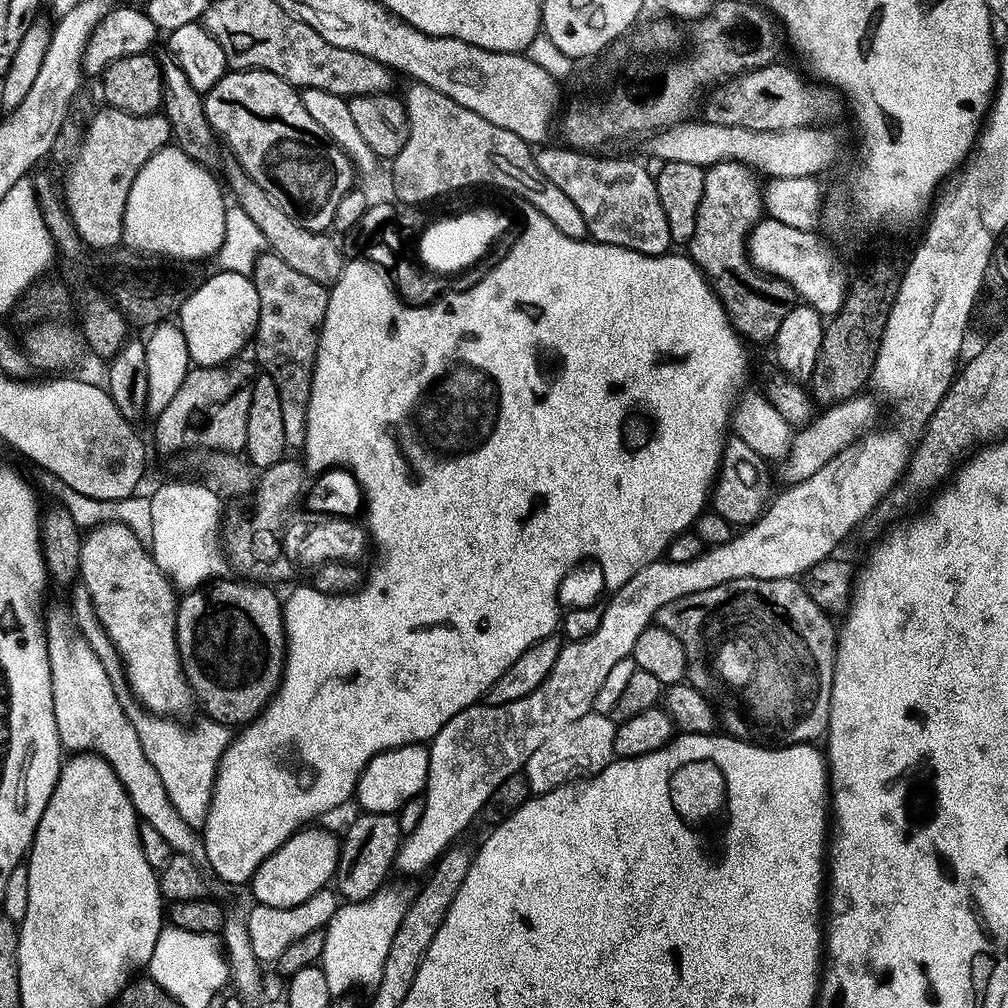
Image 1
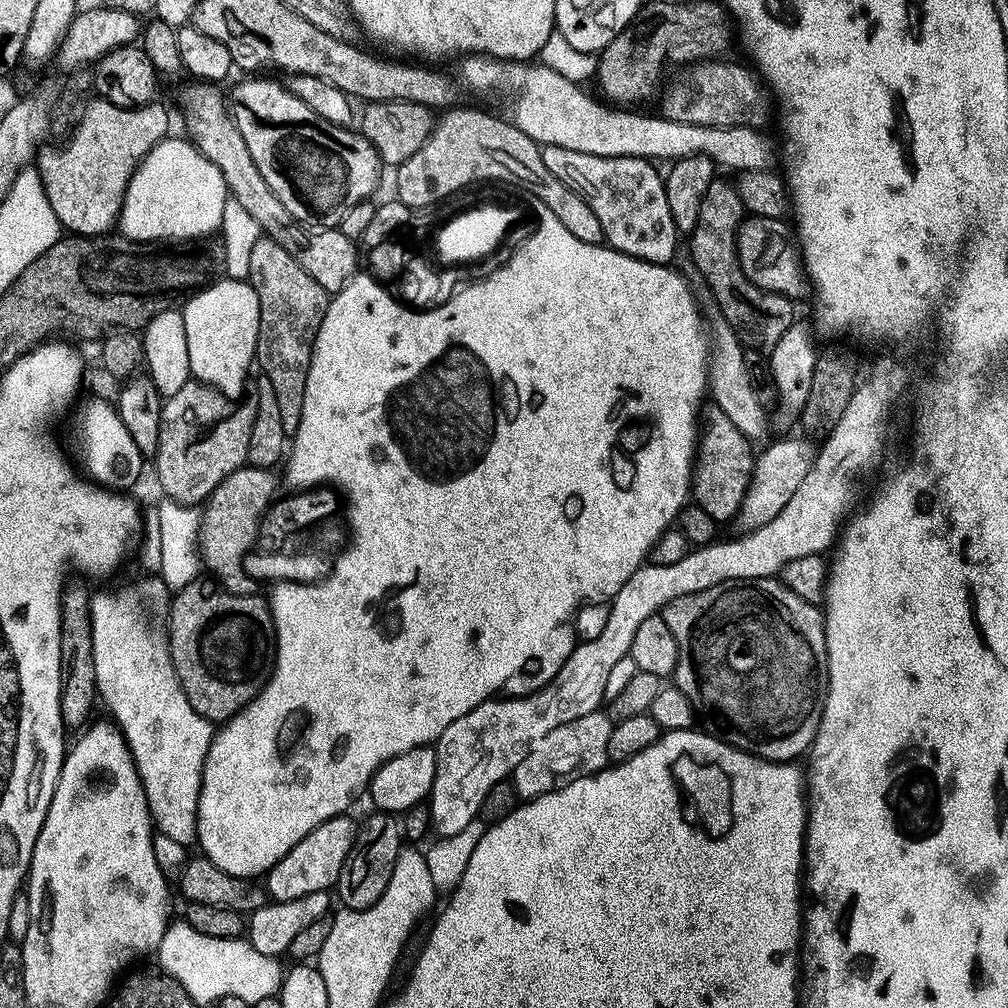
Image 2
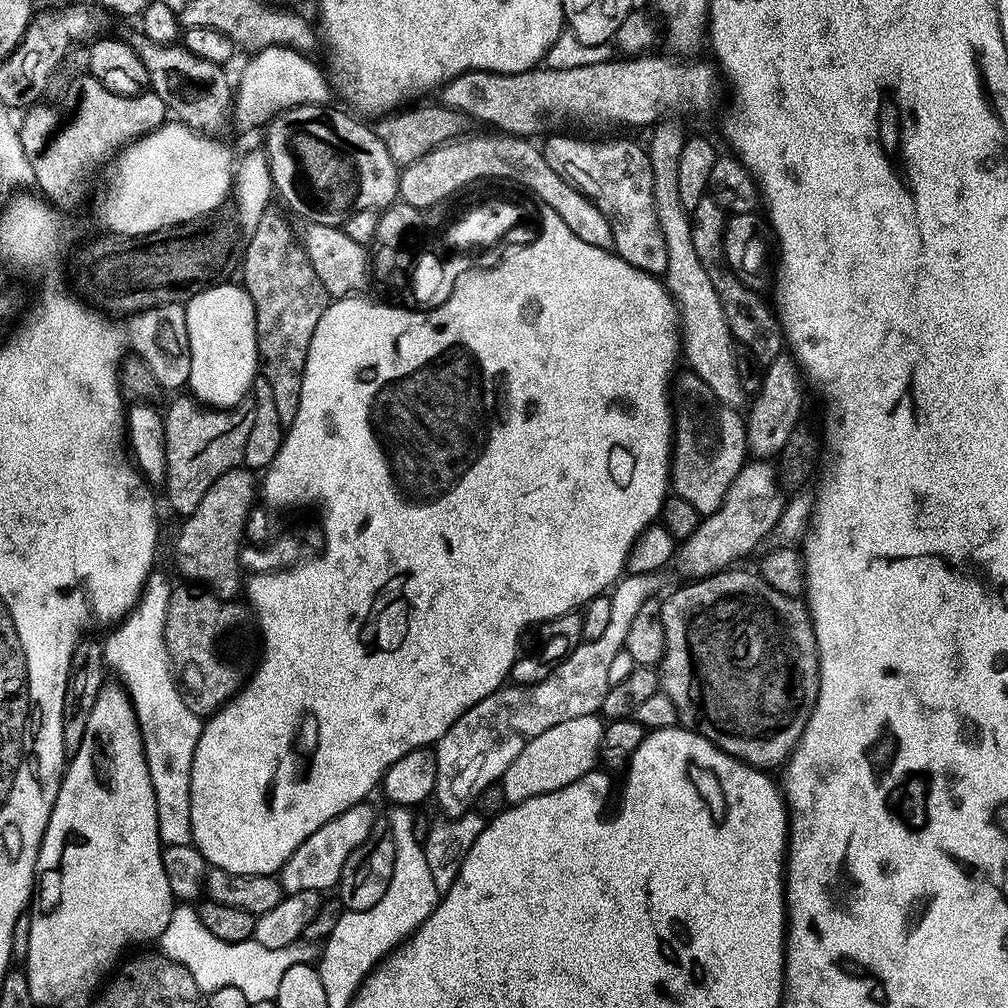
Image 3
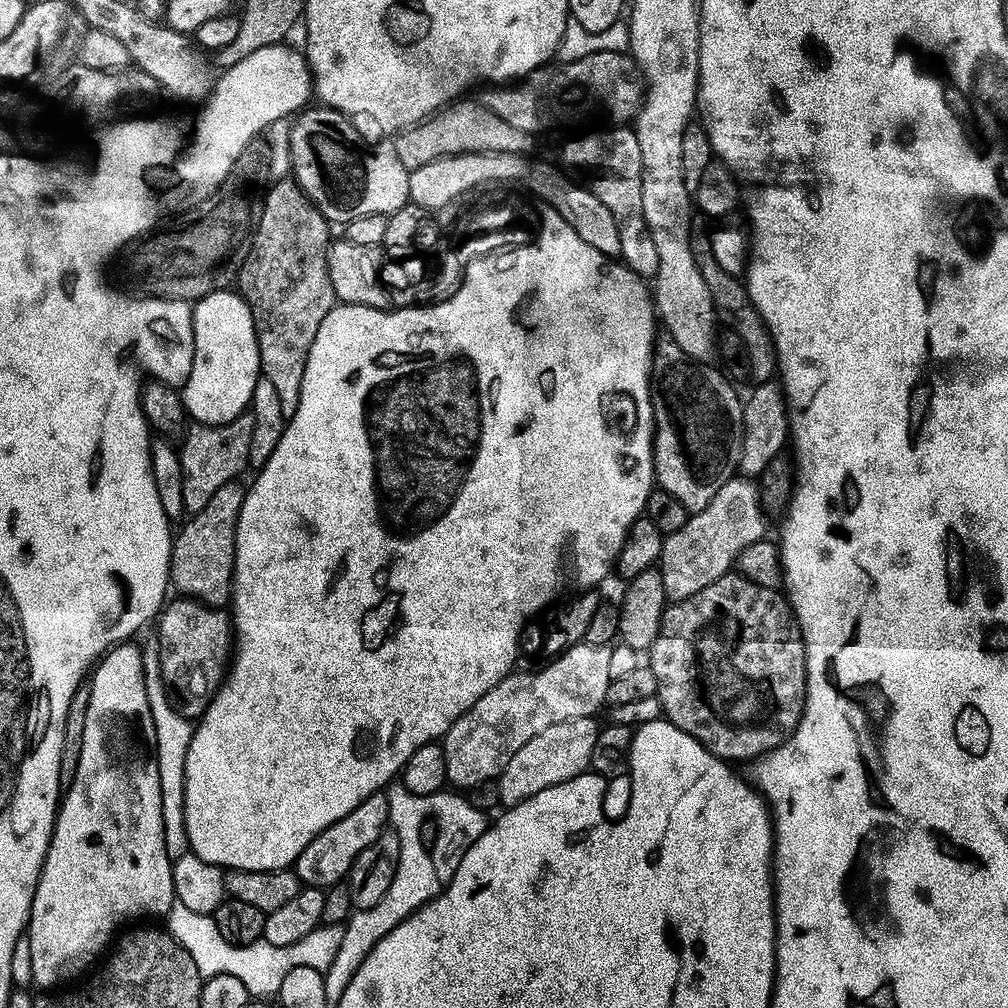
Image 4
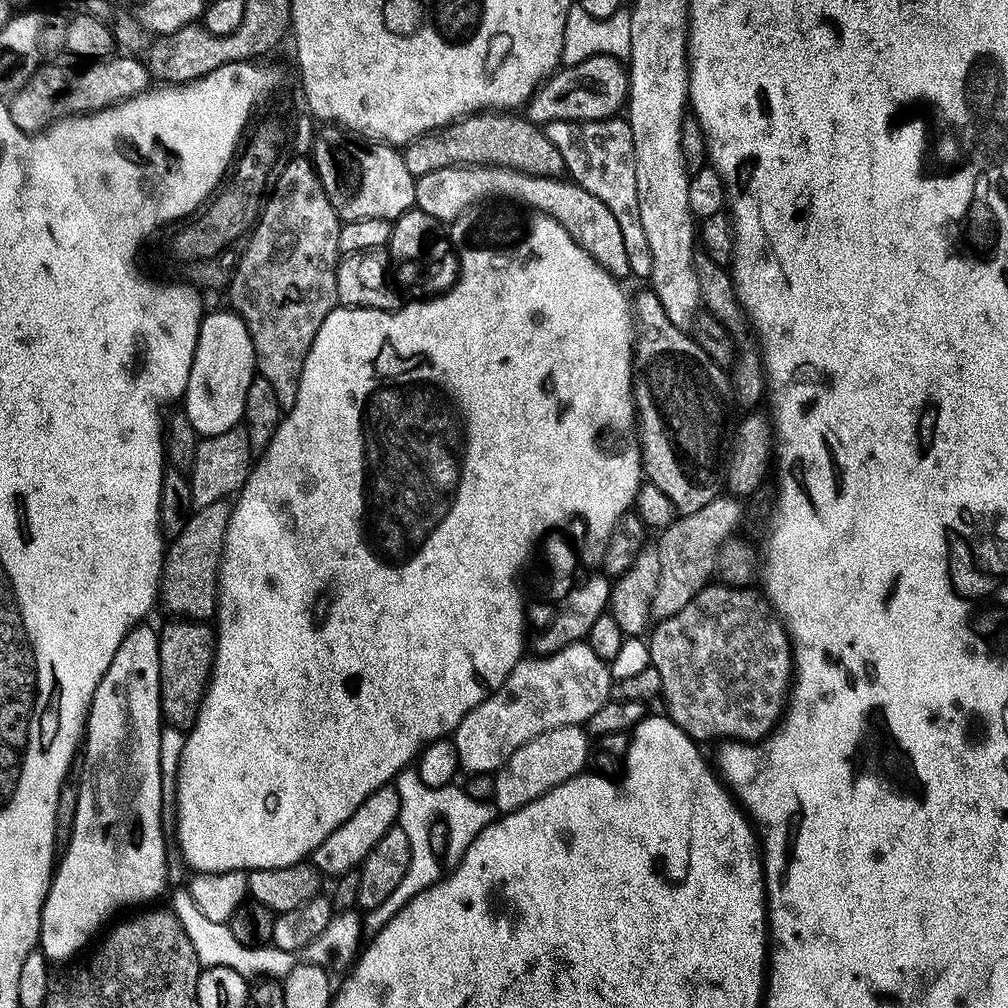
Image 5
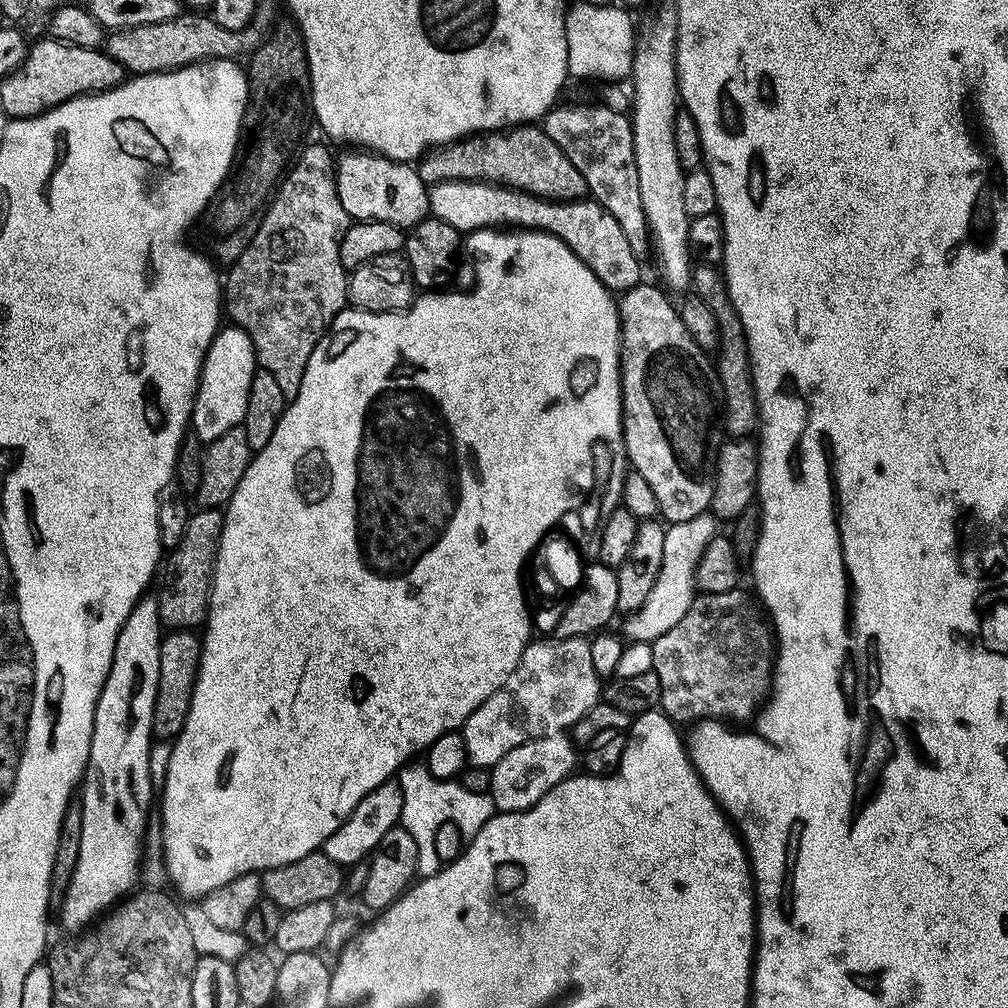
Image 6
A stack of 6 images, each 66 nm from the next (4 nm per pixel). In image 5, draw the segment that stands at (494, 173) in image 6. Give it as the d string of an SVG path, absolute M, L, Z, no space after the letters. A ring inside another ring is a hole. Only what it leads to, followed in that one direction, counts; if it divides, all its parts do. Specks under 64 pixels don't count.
M504 110L473 112L471 116L463 116L462 119L447 124L445 128L435 128L433 132L422 134L403 145L406 170L410 170L410 174L415 177L447 168L509 168L531 176L563 177L566 171L562 162L562 154L558 154L554 142L546 138L543 127L532 123L523 115L520 115L521 117L516 115L520 114L509 114Z

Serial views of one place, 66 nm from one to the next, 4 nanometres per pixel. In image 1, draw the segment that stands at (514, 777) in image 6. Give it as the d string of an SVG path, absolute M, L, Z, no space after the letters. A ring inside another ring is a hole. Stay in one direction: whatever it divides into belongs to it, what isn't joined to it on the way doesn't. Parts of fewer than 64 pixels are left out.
M590 711L578 718L578 722L570 722L570 726L554 730L554 734L550 734L550 738L546 738L546 742L542 742L542 746L538 746L524 764L522 776L527 780L529 789L539 794L597 776L614 759L616 725L611 715Z

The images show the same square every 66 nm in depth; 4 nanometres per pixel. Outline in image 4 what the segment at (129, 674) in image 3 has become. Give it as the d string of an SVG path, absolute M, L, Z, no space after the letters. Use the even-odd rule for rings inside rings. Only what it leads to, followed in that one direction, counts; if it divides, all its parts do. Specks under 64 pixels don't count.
M154 640L142 646L144 685L147 702L151 708L152 749L159 774L160 804L163 806L164 841L169 860L177 860L187 853L188 835L185 830L184 770L186 750L192 741L193 725L173 708L164 683L161 682L160 649Z

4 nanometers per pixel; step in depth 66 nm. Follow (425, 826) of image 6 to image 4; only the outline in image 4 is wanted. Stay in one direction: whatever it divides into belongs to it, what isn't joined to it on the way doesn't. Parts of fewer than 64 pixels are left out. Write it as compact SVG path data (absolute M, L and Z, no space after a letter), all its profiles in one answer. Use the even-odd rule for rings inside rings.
M395 780L387 785L384 793L389 827L398 834L399 862L382 901L376 906L353 911L345 921L342 945L334 964L323 975L325 1002L328 1006L335 1006L340 1001L342 990L346 990L354 971L358 970L373 946L394 926L401 924L410 914L432 900L440 892L442 884L453 880L466 850L482 836L490 823L485 811L470 805L465 795L450 790L418 795L406 790L403 781ZM428 818L437 822L436 842L431 850L423 846L420 837L422 822Z

